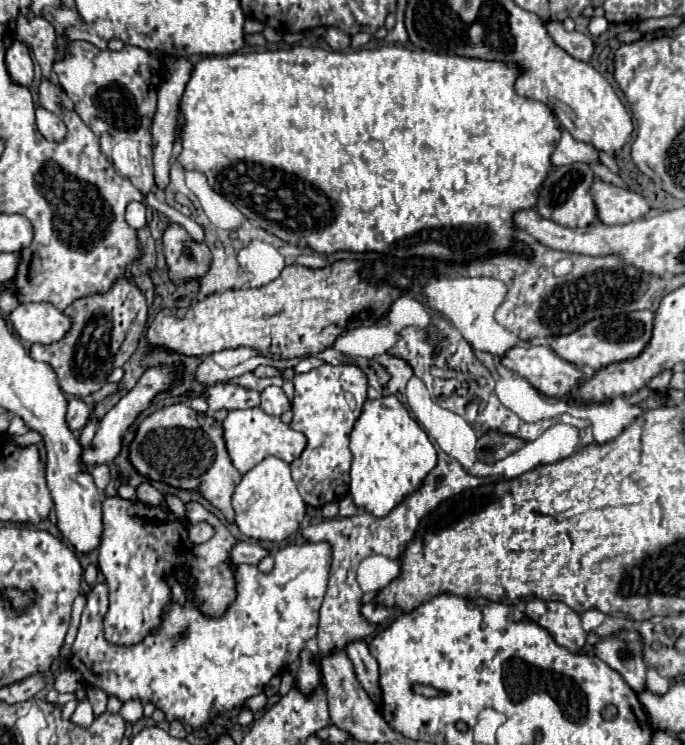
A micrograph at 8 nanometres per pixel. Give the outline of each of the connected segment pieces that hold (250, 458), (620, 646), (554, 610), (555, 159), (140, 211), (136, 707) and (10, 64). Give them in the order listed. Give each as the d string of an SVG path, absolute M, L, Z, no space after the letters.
M260 408L232 410L226 416L226 420L222 422L222 428L224 428L224 442L228 448L228 454L240 474L246 474L250 468L254 468L266 456L276 456L290 464L294 458L298 458L302 454L302 450L306 446L304 434L292 430L278 416L270 416L270 414L262 412Z
M636 632L600 640L594 646L594 654L616 670L636 694L646 688L646 664L640 656L640 636Z
M528 600L526 616L546 628L554 642L572 654L578 654L586 644L586 632L580 624L580 616L562 602Z
M562 132L562 138L552 154L552 164L566 166L566 164L574 164L574 162L594 164L594 162L600 162L600 158L598 158L596 148L592 148L592 144L580 144L580 142L572 140L572 136L568 132Z
M130 202L126 208L126 222L136 230L146 226L146 206L142 202Z
M130 700L128 704L122 706L120 716L128 722L128 724L136 724L142 718L142 704L138 700Z
M14 42L6 50L6 68L14 84L30 86L34 78L34 64L30 58L30 50L22 42Z

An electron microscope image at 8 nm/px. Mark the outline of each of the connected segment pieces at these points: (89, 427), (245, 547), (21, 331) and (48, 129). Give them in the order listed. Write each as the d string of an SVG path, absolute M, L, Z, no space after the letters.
M90 420L86 426L84 426L84 430L82 430L82 436L80 436L80 444L82 446L86 446L86 448L92 448L92 438L94 438L94 434L96 434L96 420Z
M236 542L230 550L230 560L234 564L258 564L268 552L260 544L248 544L248 542Z
M42 302L42 304L20 304L10 314L12 326L22 340L38 342L38 344L52 344L62 340L70 328L72 320L58 310L56 306Z
M36 108L36 124L38 124L40 134L46 140L62 140L66 136L66 126L62 118L44 108Z

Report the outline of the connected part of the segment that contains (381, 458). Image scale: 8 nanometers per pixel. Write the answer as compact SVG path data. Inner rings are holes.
M396 396L366 400L364 412L350 434L350 450L350 496L358 508L364 508L376 518L388 516L406 496L414 494L438 460L426 432Z

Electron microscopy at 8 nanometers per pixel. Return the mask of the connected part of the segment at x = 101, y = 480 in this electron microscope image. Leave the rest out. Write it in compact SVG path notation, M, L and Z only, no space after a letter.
M96 464L96 466L90 470L90 474L94 476L94 482L96 482L96 488L98 488L98 490L104 490L104 488L108 486L108 482L110 482L110 472L108 472L108 466L106 466L106 464Z

